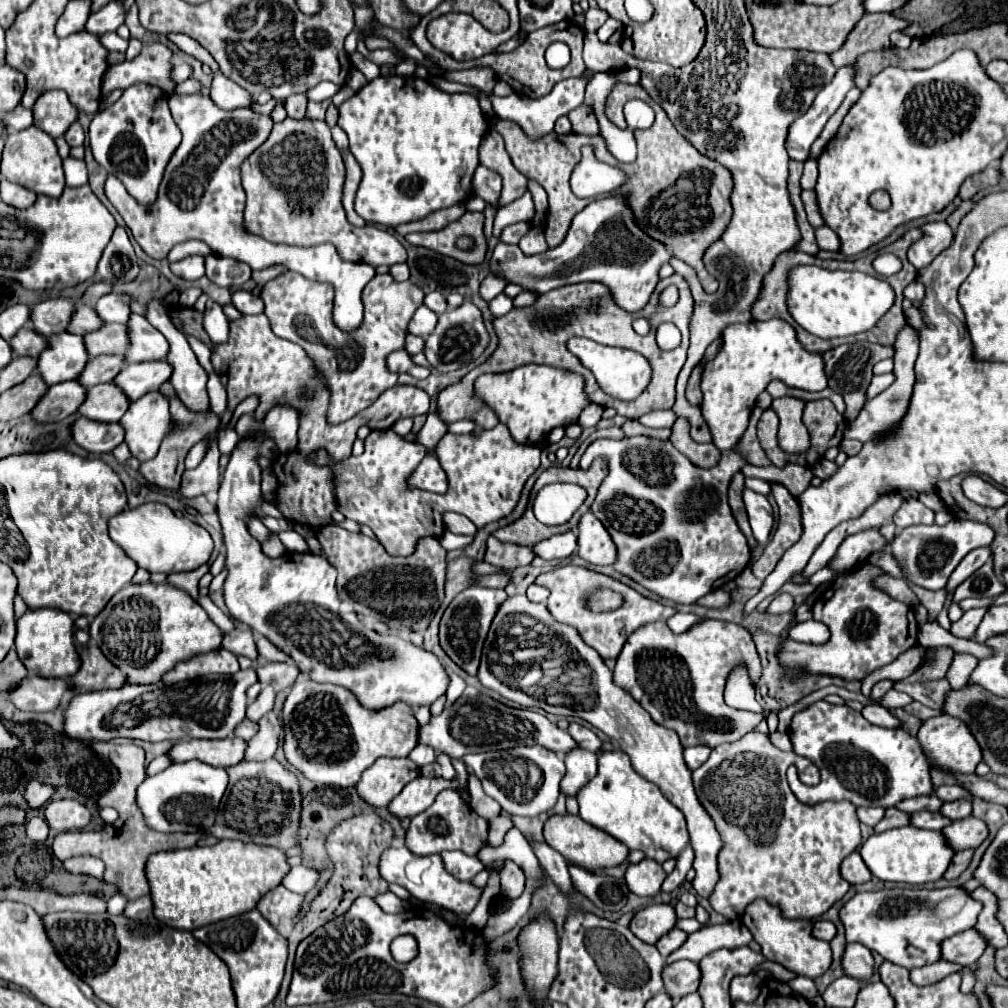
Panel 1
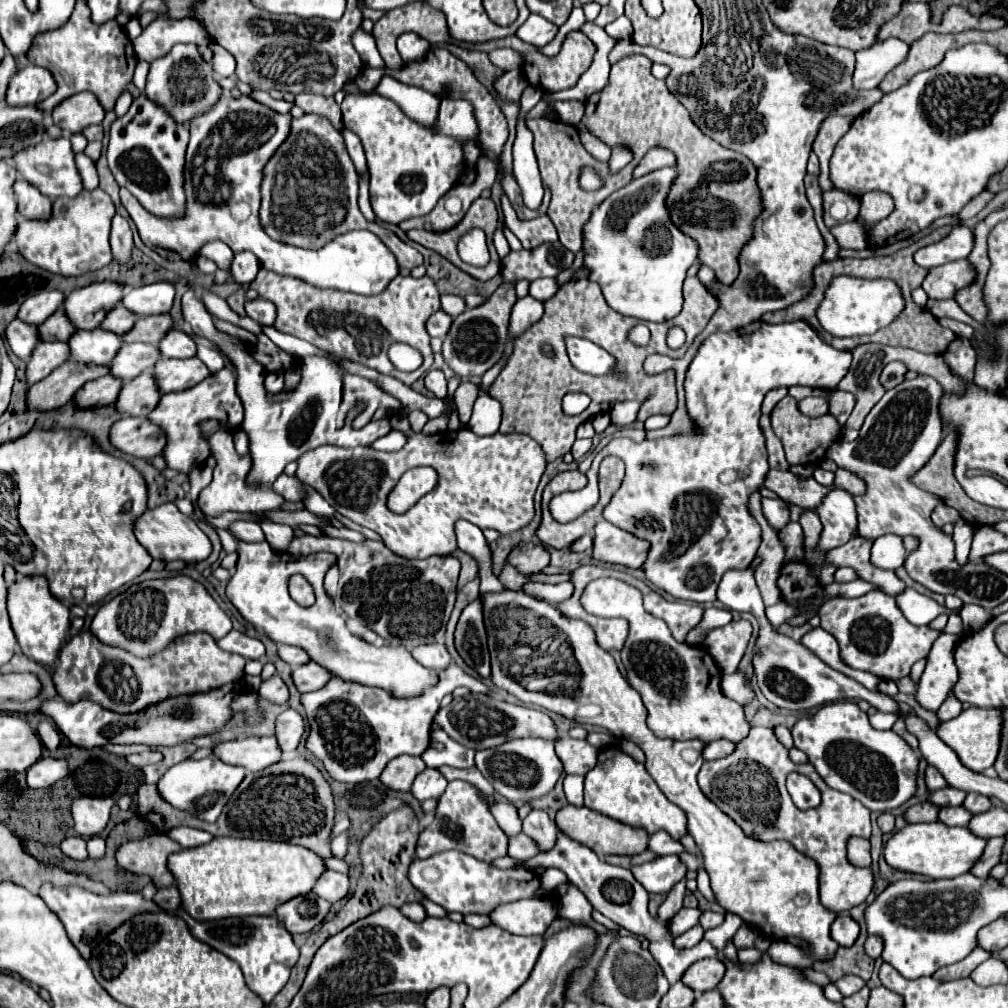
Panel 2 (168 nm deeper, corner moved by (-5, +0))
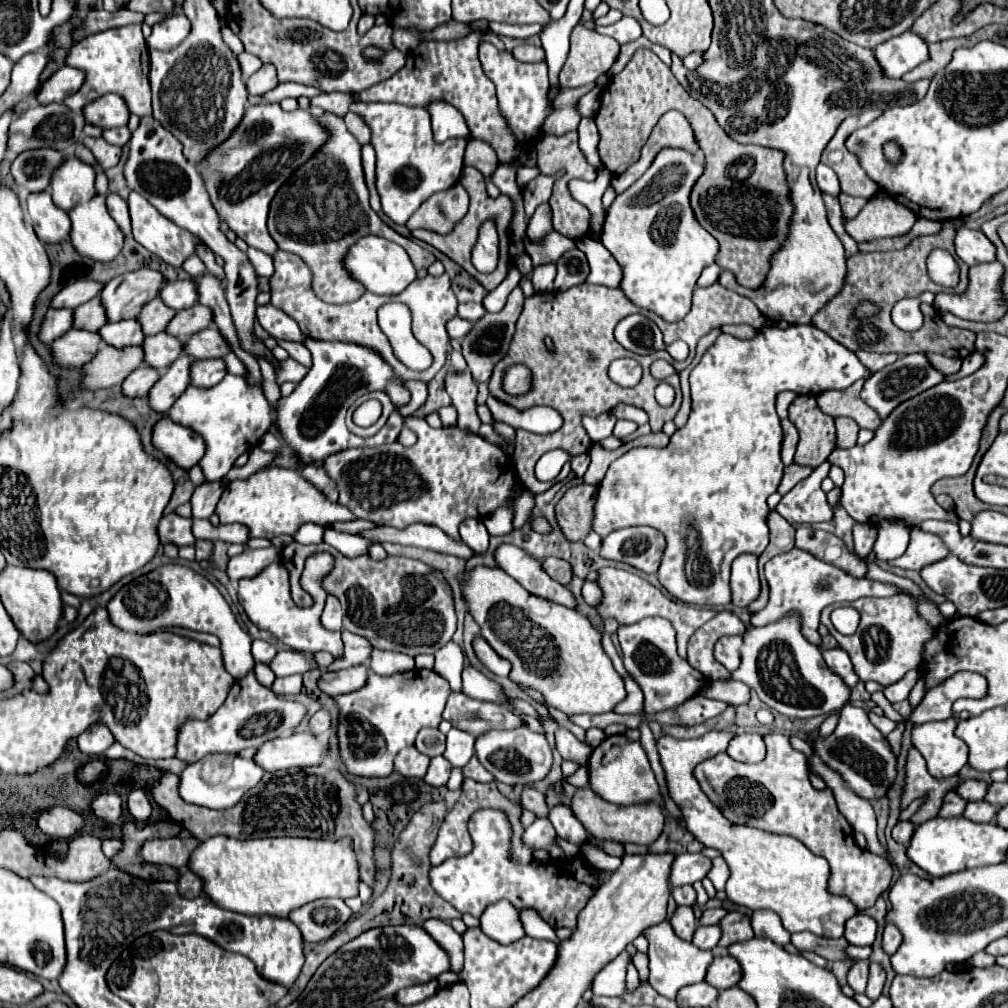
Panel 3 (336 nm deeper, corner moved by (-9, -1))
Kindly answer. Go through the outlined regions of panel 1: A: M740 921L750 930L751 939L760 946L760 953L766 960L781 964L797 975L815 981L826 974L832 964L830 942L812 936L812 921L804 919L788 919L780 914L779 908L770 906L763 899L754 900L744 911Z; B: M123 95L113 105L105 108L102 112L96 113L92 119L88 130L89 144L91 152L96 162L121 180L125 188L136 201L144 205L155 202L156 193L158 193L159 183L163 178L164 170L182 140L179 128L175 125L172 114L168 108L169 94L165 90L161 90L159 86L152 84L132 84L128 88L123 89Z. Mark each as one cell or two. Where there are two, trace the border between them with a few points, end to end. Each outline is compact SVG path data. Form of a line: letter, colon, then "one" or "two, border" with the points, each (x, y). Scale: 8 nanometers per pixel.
A: one
B: one

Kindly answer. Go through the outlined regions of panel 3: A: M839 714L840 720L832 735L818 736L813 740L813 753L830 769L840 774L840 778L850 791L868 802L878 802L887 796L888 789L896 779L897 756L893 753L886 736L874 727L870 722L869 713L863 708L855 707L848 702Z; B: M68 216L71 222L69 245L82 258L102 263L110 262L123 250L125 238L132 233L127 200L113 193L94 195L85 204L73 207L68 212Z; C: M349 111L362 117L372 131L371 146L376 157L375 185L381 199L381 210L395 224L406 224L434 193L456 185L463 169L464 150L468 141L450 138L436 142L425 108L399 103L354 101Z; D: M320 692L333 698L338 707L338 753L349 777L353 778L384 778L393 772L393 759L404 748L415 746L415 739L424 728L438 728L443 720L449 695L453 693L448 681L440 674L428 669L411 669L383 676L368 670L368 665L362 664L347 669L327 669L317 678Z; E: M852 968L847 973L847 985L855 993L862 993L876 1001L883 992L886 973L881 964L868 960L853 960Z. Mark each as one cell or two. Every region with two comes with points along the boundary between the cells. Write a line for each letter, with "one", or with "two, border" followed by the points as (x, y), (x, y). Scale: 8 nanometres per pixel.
A: one
B: two, border (107, 194), (105, 200), (107, 213), (125, 237)
C: one
D: two, border (368, 670), (366, 672), (366, 680), (362, 686), (346, 693), (337, 694), (333, 698)
E: two, border (869, 962), (867, 977), (865, 992)

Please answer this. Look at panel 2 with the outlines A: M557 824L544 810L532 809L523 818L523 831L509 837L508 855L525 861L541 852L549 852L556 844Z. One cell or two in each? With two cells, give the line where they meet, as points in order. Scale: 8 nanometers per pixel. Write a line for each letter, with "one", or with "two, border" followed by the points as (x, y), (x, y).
A: two, border (522, 831), (529, 835), (542, 851)

